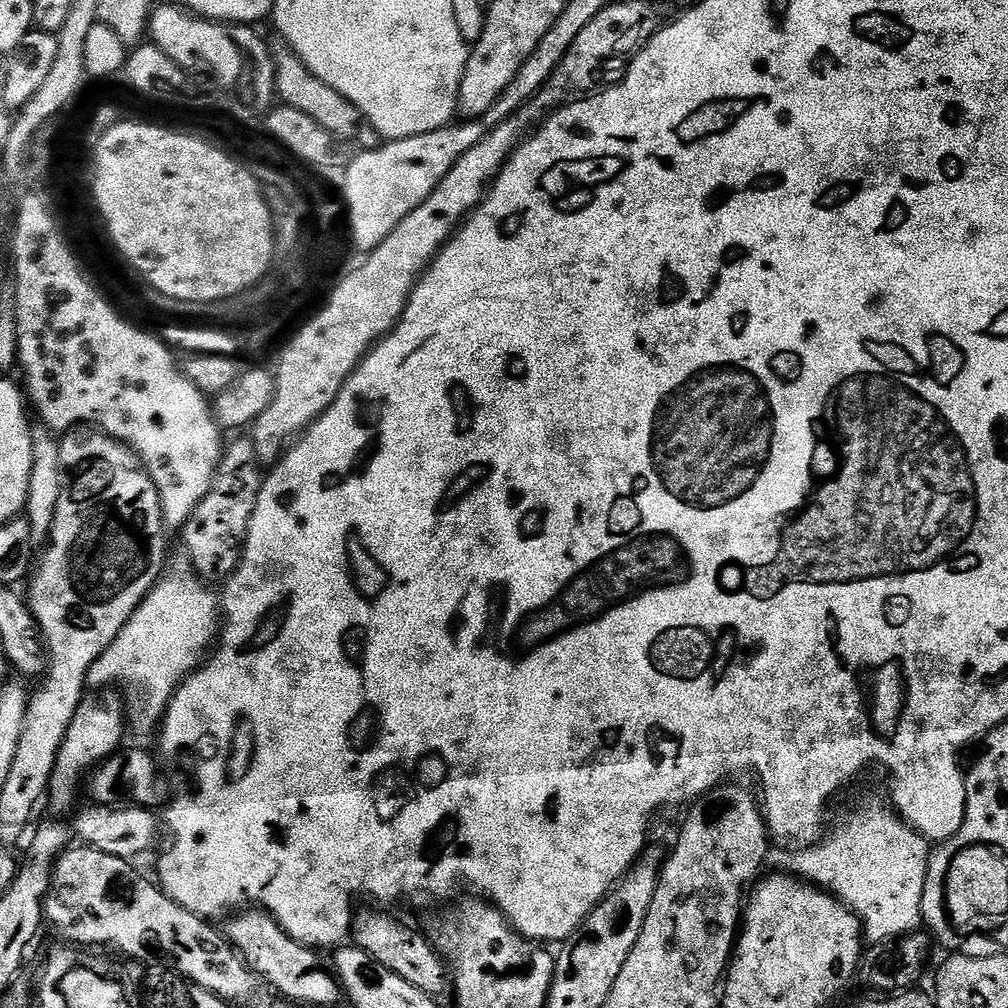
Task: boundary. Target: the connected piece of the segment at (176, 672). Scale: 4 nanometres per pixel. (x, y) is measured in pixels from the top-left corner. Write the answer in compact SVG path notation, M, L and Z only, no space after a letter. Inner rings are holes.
M179 555L173 560L171 557L166 568L167 574L161 575L156 585L148 591L143 602L136 607L134 614L126 622L126 626L122 626L118 638L114 638L112 645L96 659L88 671L87 687L89 689L104 690L109 686L114 686L110 684L121 684L124 687L122 700L126 705L126 716L130 721L131 731L133 728L140 736L148 736L151 732L153 735L154 725L163 717L177 688L189 674L200 667L205 659L210 645L217 639L218 625L222 620L217 597L207 592L209 589L193 572L192 561L187 555Z

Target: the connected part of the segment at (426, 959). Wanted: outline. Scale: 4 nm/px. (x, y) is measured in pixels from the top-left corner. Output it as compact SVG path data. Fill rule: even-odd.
M376 911L380 912L355 913L351 930L355 947L361 948L371 960L386 966L386 970L398 974L398 978L406 978L406 982L422 990L422 994L443 997L443 992L447 993L450 988L450 970L444 958L428 941L427 935L423 931L415 932L414 929L399 924L394 917L384 913L387 911Z

